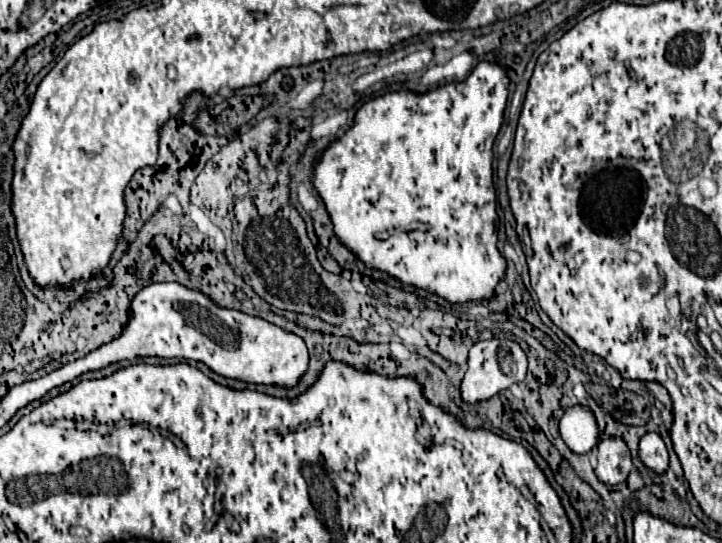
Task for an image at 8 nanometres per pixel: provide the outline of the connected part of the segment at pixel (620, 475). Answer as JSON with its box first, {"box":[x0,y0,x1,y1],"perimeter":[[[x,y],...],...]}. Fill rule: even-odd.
{"box":[596,439,632,485],"perimeter":[[[604,439],[598,443],[596,475],[606,485],[624,483],[632,471],[632,455],[622,439]]]}

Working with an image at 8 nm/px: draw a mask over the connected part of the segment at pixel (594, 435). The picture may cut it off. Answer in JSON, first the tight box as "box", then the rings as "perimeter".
{"box":[560,407,598,453],"perimeter":[[[572,407],[560,419],[560,435],[570,451],[588,453],[598,443],[598,427],[594,415],[586,407]]]}

